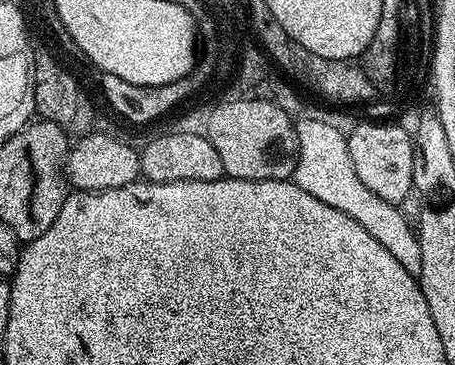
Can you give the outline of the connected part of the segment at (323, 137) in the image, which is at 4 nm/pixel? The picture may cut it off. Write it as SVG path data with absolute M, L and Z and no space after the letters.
M317 119L296 120L295 134L299 140L299 158L295 160L293 180L301 187L301 191L309 191L313 199L321 199L321 203L329 203L329 207L337 207L337 211L345 211L345 215L357 219L357 223L361 223L361 227L365 227L365 231L369 231L369 235L373 235L373 239L377 239L377 243L381 243L381 247L385 247L385 251L389 251L389 255L393 255L393 259L397 259L397 263L401 263L405 271L419 274L421 247L412 222L411 225L407 222L407 217L398 204L386 202L385 199L381 199L380 195L375 195L373 191L365 187L365 184L361 183L361 179L357 177L357 172L353 169L345 134L337 131L337 127L329 127L329 123L321 123Z

